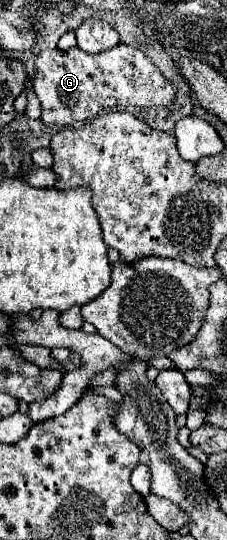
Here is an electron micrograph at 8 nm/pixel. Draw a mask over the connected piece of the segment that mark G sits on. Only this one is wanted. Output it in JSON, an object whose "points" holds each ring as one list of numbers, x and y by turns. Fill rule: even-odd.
{"points":[[119,43,99,53,85,53,79,47,69,51,47,49,37,55,33,89,43,109,43,123,73,127,109,111,127,107,167,107,175,99,175,85,139,49]]}

